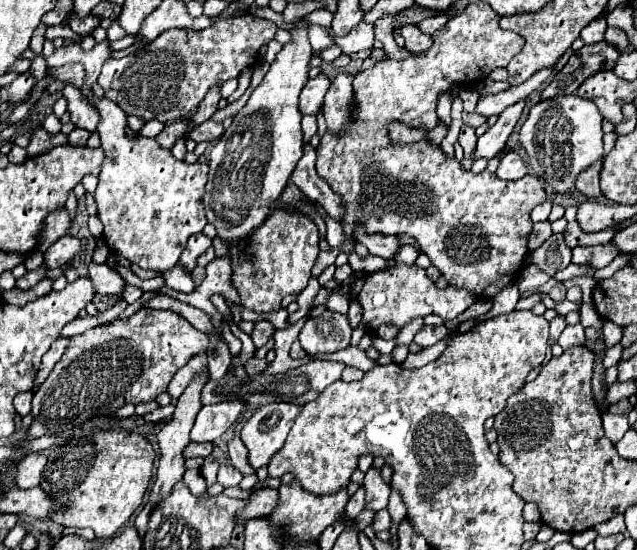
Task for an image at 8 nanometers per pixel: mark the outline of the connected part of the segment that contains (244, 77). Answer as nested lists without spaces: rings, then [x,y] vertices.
[[[252,68],[242,71],[238,77],[238,87],[235,92],[228,97],[228,104],[238,100],[250,86],[251,76],[252,76]]]

